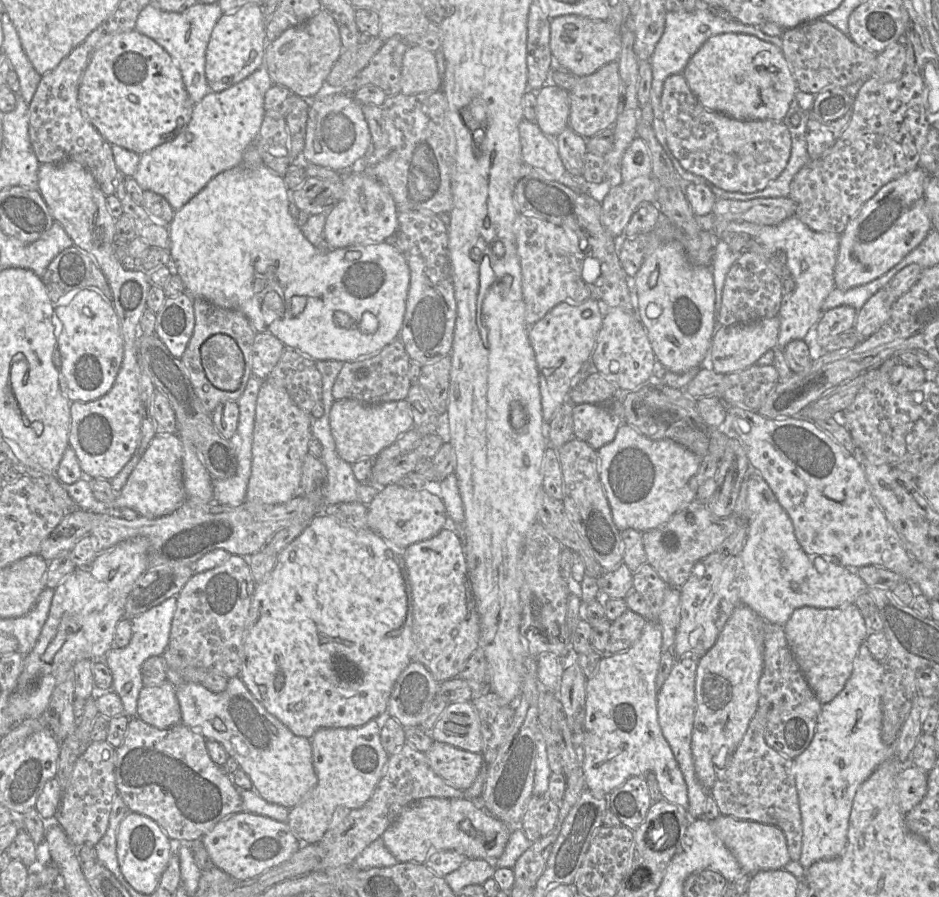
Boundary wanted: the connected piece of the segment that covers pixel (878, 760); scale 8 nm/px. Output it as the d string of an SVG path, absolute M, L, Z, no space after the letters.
M864 639L843 690L831 702L822 705L810 745L793 759L793 774L803 826L802 851L798 861L791 860L782 869L800 880L804 878L806 869L815 862L842 855L848 841L849 817L858 787L881 763L893 756L891 745L886 745L881 739L883 674L881 661L873 658Z

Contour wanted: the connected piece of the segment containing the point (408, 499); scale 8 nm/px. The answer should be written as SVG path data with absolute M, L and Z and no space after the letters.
M396 483L380 487L367 509L370 529L400 549L429 539L448 526L442 499L428 489L409 490Z

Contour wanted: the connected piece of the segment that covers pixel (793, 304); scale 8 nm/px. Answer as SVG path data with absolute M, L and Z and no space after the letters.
M793 216L777 225L762 227L753 239L767 249L782 250L786 254L786 267L795 283L792 293L783 294L777 314L780 330L776 348L783 349L792 340L803 340L811 328L817 328L823 302L835 288L834 270L840 235L815 232Z

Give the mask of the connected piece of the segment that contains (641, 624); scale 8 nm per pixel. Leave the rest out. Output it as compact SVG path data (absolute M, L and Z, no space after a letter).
M628 609L611 621L609 642L601 654L612 655L631 647L639 639L648 622L646 617Z

